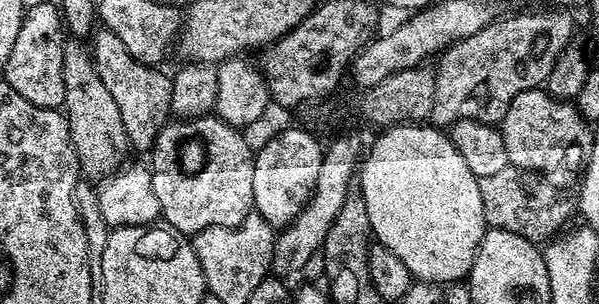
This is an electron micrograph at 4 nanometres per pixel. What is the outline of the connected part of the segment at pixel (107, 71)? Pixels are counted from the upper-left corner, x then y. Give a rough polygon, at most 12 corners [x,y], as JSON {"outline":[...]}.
{"outline":[[103,26],[90,37],[98,78],[129,145],[151,153],[172,116],[172,76]]}

